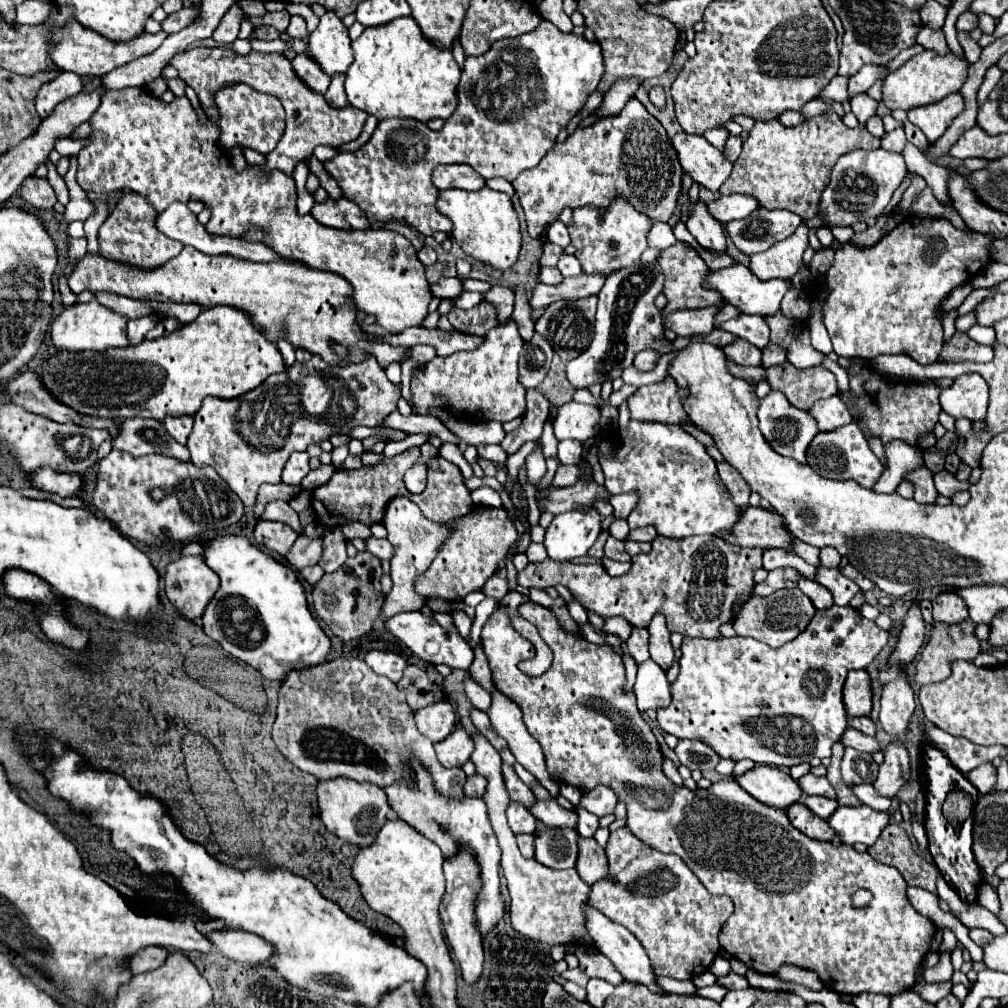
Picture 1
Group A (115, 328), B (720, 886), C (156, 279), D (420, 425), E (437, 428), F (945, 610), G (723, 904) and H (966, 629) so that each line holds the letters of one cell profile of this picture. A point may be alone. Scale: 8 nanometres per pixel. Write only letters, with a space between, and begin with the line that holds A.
A
B
C
D E
F
G
H

